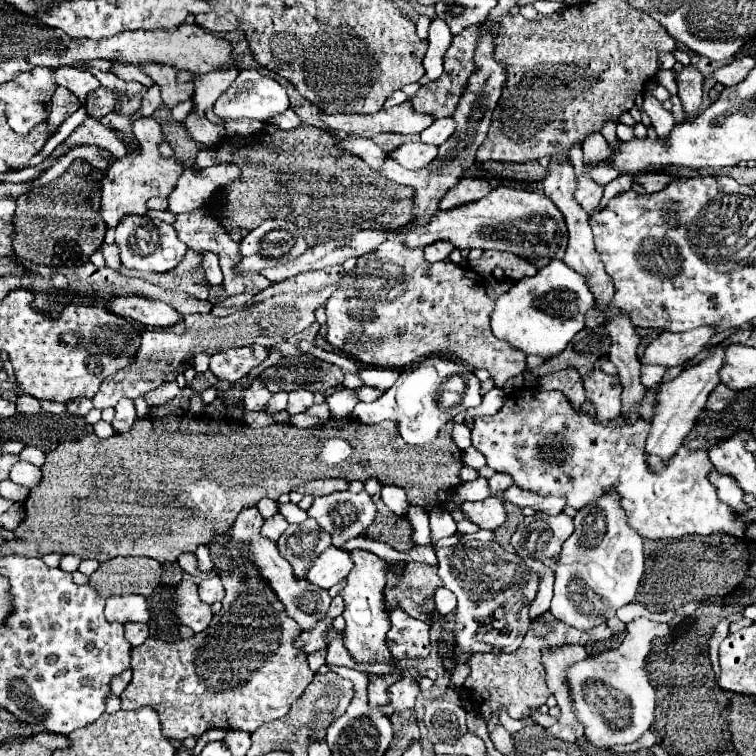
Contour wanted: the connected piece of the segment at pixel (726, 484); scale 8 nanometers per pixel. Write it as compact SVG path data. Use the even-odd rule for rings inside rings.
M712 469L708 473L708 479L716 487L718 499L722 503L726 503L728 507L732 507L736 513L748 513L750 507L744 503L744 491L740 489L740 485L736 485L734 477L728 477L726 473L720 473L718 469Z

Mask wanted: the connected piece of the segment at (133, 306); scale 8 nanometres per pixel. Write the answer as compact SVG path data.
M112 297L108 303L112 313L126 319L134 319L142 325L170 327L180 323L180 313L172 305L162 301L152 301L144 297Z

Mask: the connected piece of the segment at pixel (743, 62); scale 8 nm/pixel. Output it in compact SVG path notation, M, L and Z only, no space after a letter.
M744 57L744 59L738 59L738 61L732 61L728 65L722 65L714 71L714 79L726 87L730 85L736 85L738 81L742 81L748 71L754 67L754 57Z

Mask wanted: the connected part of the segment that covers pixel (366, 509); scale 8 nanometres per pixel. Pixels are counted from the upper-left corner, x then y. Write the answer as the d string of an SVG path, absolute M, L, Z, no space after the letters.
M330 493L314 497L308 517L316 519L320 529L332 535L332 545L342 547L346 541L362 537L374 523L376 507L368 493Z

